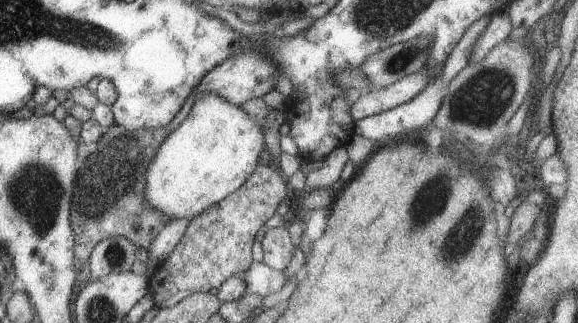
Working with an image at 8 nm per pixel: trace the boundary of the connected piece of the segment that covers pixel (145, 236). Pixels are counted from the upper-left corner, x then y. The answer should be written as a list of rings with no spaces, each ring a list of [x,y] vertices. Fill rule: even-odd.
[[[114,124],[98,140],[97,150],[81,162],[71,202],[76,258],[89,260],[92,249],[108,237],[124,237],[136,248],[148,249],[163,226],[172,220],[150,208],[144,194],[147,168],[169,133],[167,126],[128,132]]]

